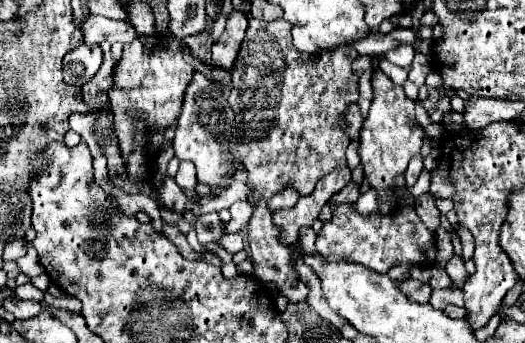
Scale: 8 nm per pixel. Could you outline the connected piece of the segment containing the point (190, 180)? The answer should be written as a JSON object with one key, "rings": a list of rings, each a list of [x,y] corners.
{"rings":[[[181,161],[179,165],[179,171],[175,175],[175,181],[181,189],[193,189],[197,185],[197,177],[195,177],[195,165],[193,163],[187,163],[187,161]]]}

